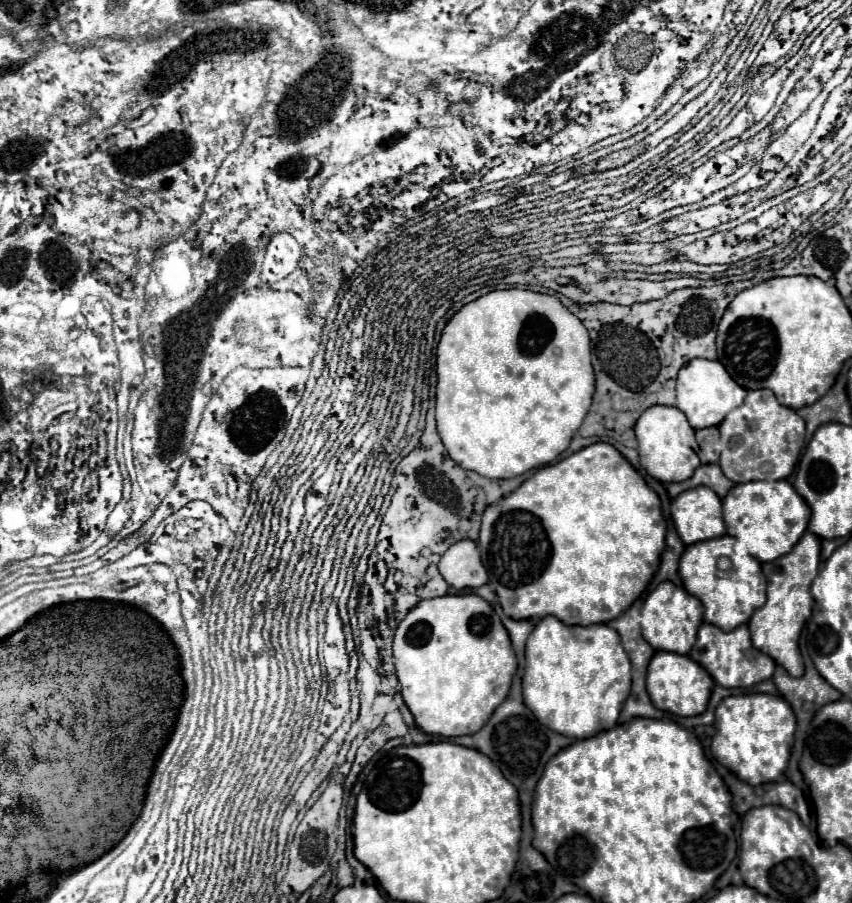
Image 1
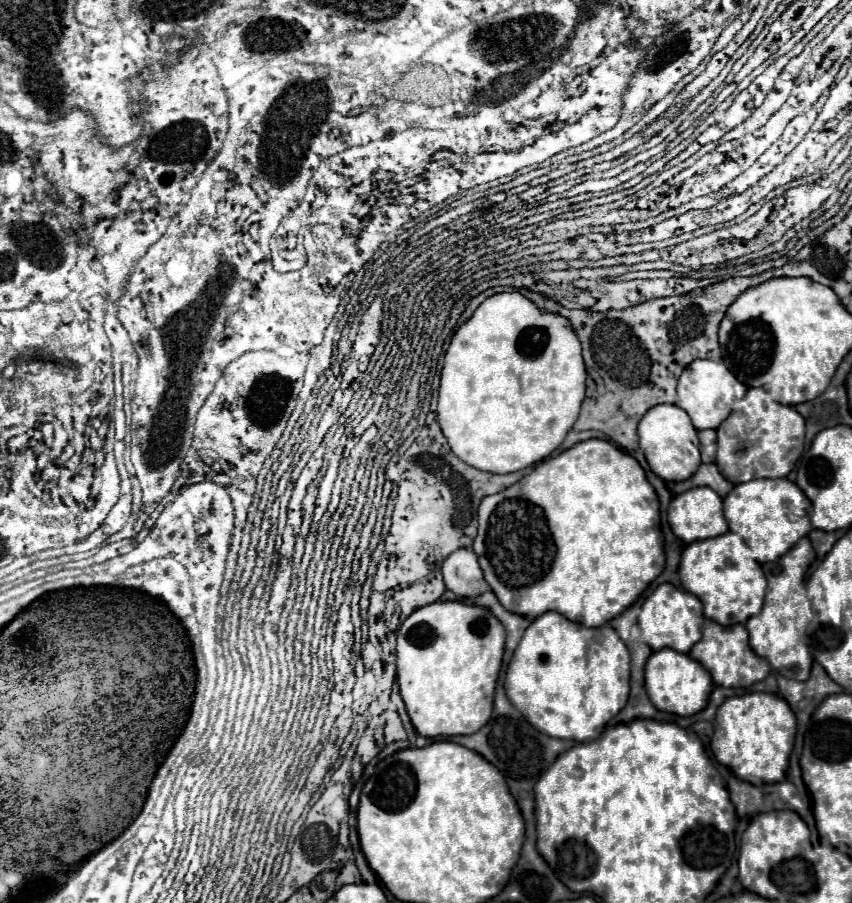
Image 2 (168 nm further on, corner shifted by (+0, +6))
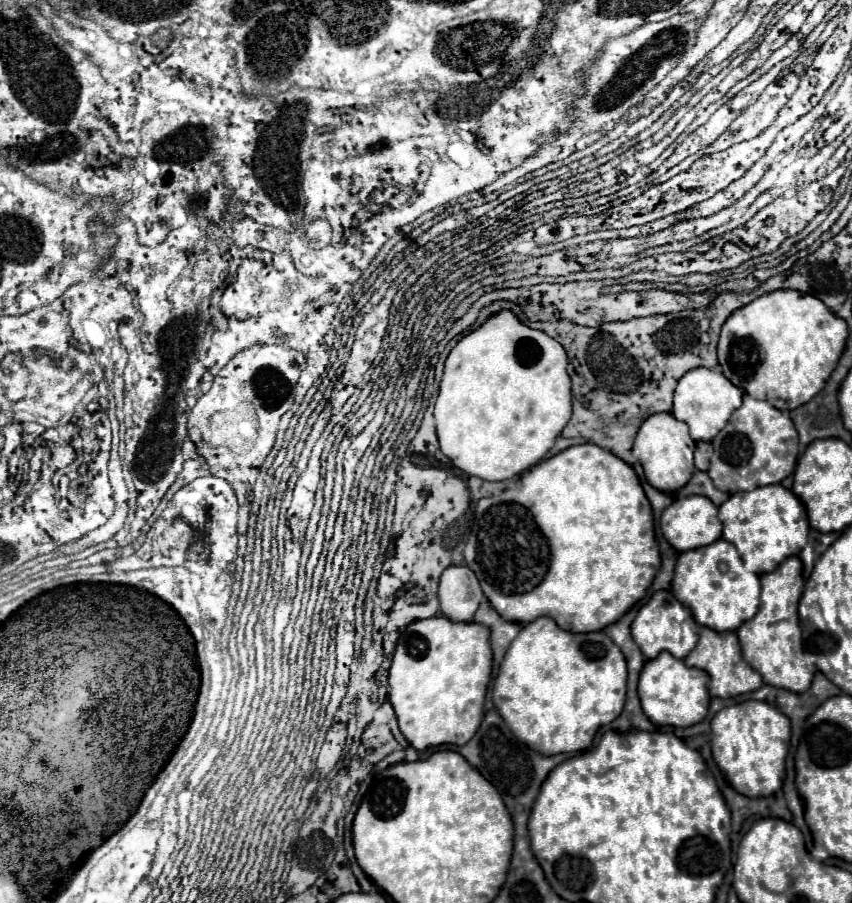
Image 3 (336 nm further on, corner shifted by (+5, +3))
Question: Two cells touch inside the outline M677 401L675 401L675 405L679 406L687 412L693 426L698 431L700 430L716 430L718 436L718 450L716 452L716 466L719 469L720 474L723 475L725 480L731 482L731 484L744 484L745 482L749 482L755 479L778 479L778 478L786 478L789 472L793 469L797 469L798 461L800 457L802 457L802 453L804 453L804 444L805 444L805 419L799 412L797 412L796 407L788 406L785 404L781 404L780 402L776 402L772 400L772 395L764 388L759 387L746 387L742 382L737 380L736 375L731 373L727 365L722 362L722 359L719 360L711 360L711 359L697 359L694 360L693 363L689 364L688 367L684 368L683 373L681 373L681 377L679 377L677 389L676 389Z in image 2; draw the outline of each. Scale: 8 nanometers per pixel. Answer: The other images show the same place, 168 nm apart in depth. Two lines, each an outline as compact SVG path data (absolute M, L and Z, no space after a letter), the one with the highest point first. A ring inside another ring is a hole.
M697 359L684 368L679 377L675 405L687 412L693 426L700 430L716 430L733 411L735 401L744 398L748 387L737 380L722 359Z
M748 387L745 397L735 401L731 414L716 428L716 466L720 474L734 485L755 479L786 478L791 470L797 469L798 461L804 453L805 424L805 419L797 412L796 407L772 400L772 395L764 388Z

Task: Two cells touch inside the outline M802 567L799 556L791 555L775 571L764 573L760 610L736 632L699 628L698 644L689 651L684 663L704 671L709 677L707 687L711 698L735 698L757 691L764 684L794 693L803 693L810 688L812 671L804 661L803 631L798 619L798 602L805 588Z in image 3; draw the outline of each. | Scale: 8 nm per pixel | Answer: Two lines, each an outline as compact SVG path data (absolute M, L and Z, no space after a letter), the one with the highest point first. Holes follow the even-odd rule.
M791 555L775 571L764 573L761 576L760 610L735 632L742 656L752 668L762 674L764 683L794 693L807 691L813 681L812 671L804 661L803 631L798 619L798 602L802 589L805 588L802 567L799 556Z
M701 626L698 644L692 651L689 651L689 655L684 658L684 663L688 667L704 671L704 674L709 677L707 687L711 698L735 698L735 696L757 691L765 684L762 674L752 668L742 656L741 645L737 633L734 631L719 632Z

